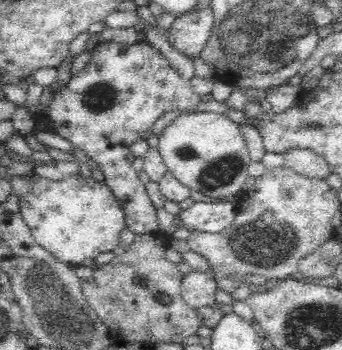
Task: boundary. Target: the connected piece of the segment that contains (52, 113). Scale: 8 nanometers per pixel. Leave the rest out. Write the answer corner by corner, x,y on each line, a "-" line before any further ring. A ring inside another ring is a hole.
102,41
95,48
89,64
77,76
71,76
70,81
64,86
52,91
52,100
46,108
42,108
40,102
34,112
30,112
26,104
25,107
35,122
44,121
47,125
46,130
69,140
75,148
82,150
94,162
98,162
101,172
105,175
105,183
122,207
127,227
134,234
150,234
160,231
156,207
152,205
145,185
138,179
126,155
130,154
134,142
140,140
162,114
194,110
200,103
201,97
193,92
189,81
180,77
168,65
166,59
160,56
160,52
152,45
146,44
146,41
126,46
113,41

